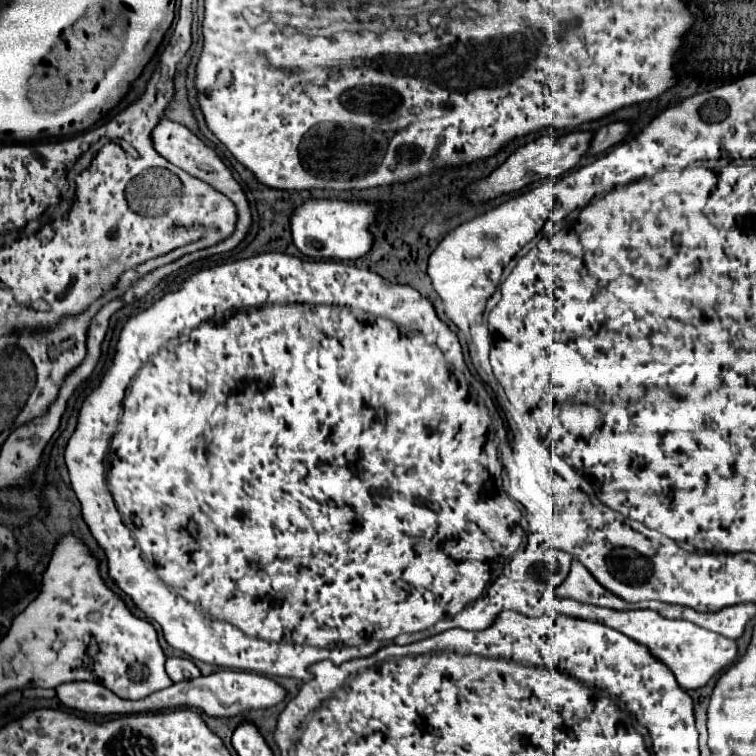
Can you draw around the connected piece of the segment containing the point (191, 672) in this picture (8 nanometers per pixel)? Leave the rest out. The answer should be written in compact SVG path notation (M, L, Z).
M168 658L166 660L166 674L172 678L172 682L182 682L188 678L198 678L200 670L188 658Z

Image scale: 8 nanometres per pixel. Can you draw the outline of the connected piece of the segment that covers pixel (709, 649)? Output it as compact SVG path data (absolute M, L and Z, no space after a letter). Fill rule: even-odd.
M556 598L554 610L566 616L600 622L626 634L634 642L646 646L654 658L658 658L662 664L670 668L682 690L698 690L706 686L722 668L730 666L738 654L738 646L734 640L724 638L716 632L710 632L686 620L668 620L654 610L630 610L630 612L600 610L600 606L584 606L582 602L568 602L568 598Z

